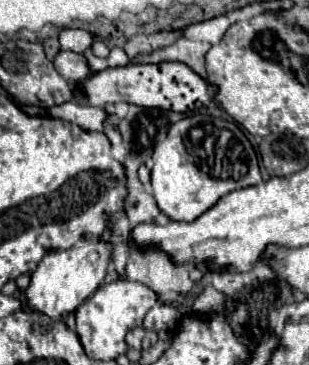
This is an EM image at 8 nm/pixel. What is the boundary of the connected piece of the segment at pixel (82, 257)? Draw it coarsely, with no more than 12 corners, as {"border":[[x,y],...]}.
{"border":[[100,240],[48,252],[26,290],[52,320],[104,282],[112,248]]}

